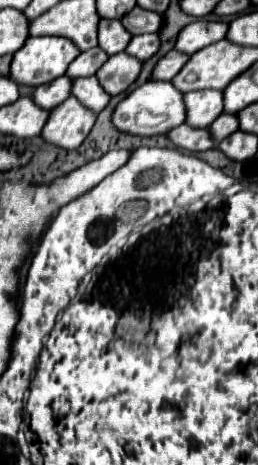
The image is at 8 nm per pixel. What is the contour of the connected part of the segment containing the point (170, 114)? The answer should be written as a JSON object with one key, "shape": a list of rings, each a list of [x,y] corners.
{"shape":[[[146,81],[142,87],[132,91],[114,109],[114,125],[132,135],[160,135],[172,131],[176,125],[186,121],[184,93],[178,91],[170,81]]]}

